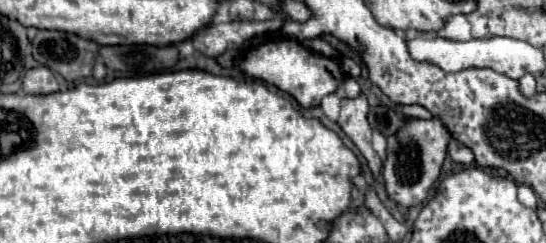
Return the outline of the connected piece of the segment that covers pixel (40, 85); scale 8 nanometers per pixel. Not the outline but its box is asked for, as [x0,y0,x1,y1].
[23,67,59,95]

